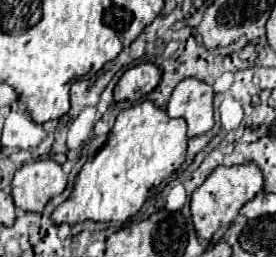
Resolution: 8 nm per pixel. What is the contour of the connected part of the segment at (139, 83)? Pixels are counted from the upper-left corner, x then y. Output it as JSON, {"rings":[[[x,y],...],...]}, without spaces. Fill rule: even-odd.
{"rings":[[[140,63],[136,67],[130,67],[118,81],[114,89],[114,99],[136,103],[144,95],[148,95],[158,81],[160,81],[160,67],[156,67],[154,63]]]}

